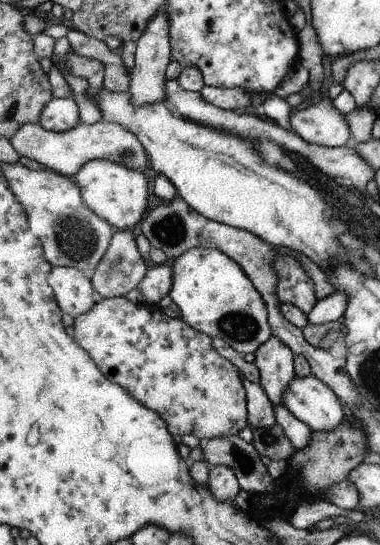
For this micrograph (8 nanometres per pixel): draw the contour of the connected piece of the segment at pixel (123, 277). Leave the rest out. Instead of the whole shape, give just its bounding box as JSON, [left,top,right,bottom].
[90,229,147,299]

